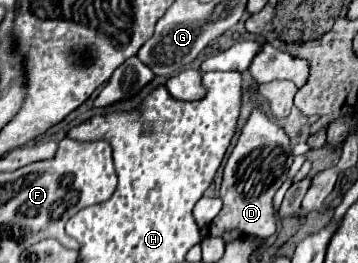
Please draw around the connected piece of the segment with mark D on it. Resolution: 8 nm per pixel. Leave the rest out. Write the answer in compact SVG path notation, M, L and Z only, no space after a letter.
M256 108L242 134L226 160L224 180L220 188L220 198L224 202L220 214L210 224L210 236L224 236L226 232L236 232L240 236L256 234L268 238L276 232L276 214L272 210L272 196L286 180L286 174L292 164L292 148L286 132L270 122L260 108Z

